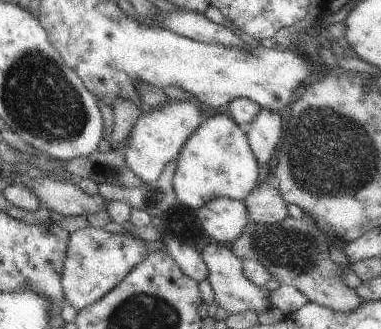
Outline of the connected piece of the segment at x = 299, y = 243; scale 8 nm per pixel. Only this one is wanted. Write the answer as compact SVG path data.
M288 216L277 224L257 224L249 219L243 234L233 243L229 243L234 255L241 259L253 259L259 261L272 278L279 281L279 284L295 287L308 302L314 302L321 306L329 307L337 313L349 313L358 309L364 300L353 290L343 283L343 275L347 267L335 263L330 255L330 239L319 232L313 223L309 223L305 218L296 220Z

